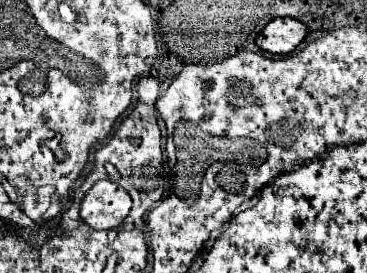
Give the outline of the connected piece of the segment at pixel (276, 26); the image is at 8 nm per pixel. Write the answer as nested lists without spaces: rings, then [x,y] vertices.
[[[275,18],[257,36],[257,44],[271,54],[289,54],[303,42],[305,34],[303,22],[295,18]]]

